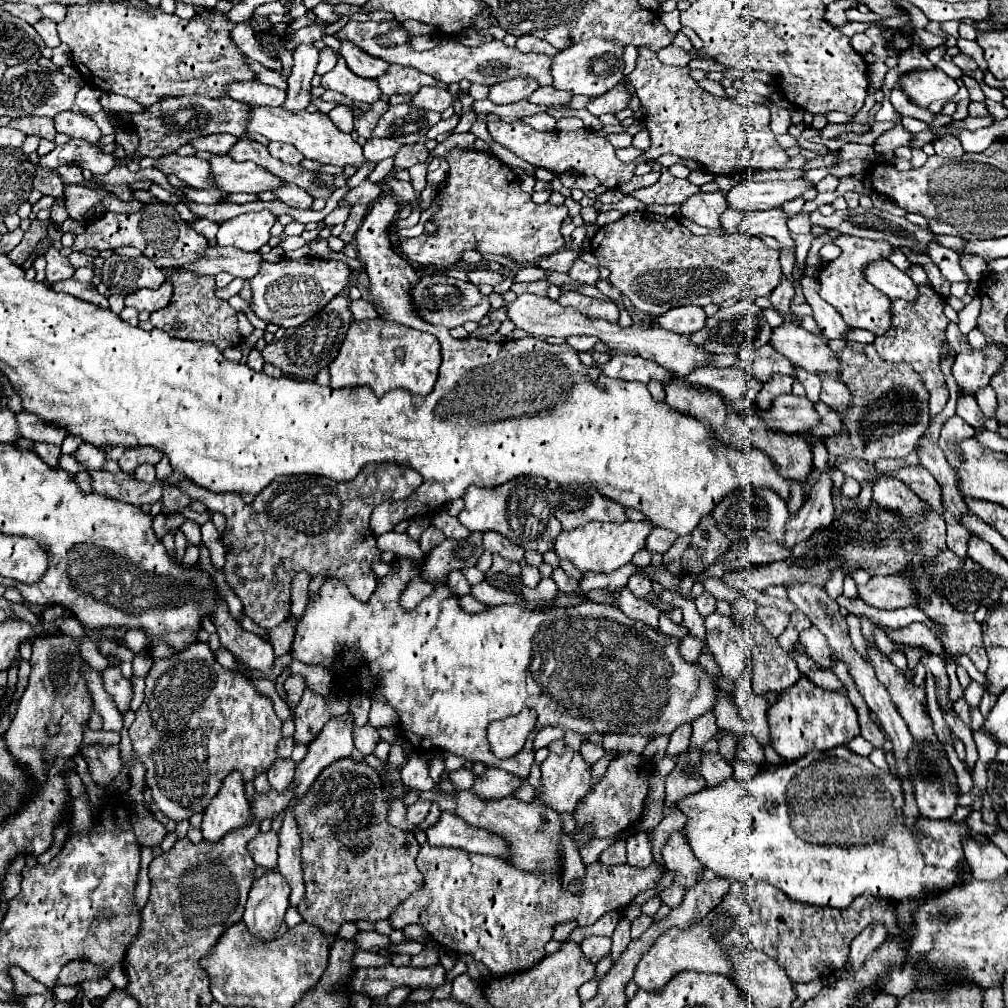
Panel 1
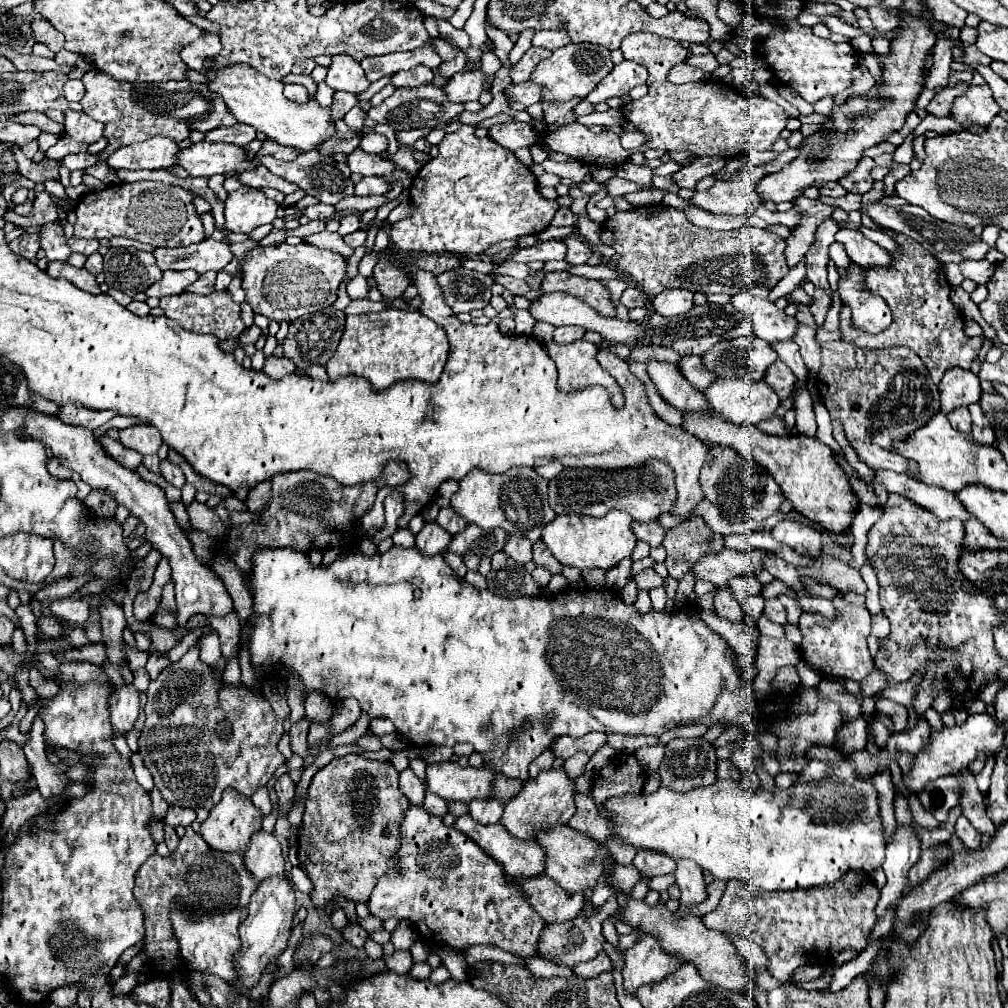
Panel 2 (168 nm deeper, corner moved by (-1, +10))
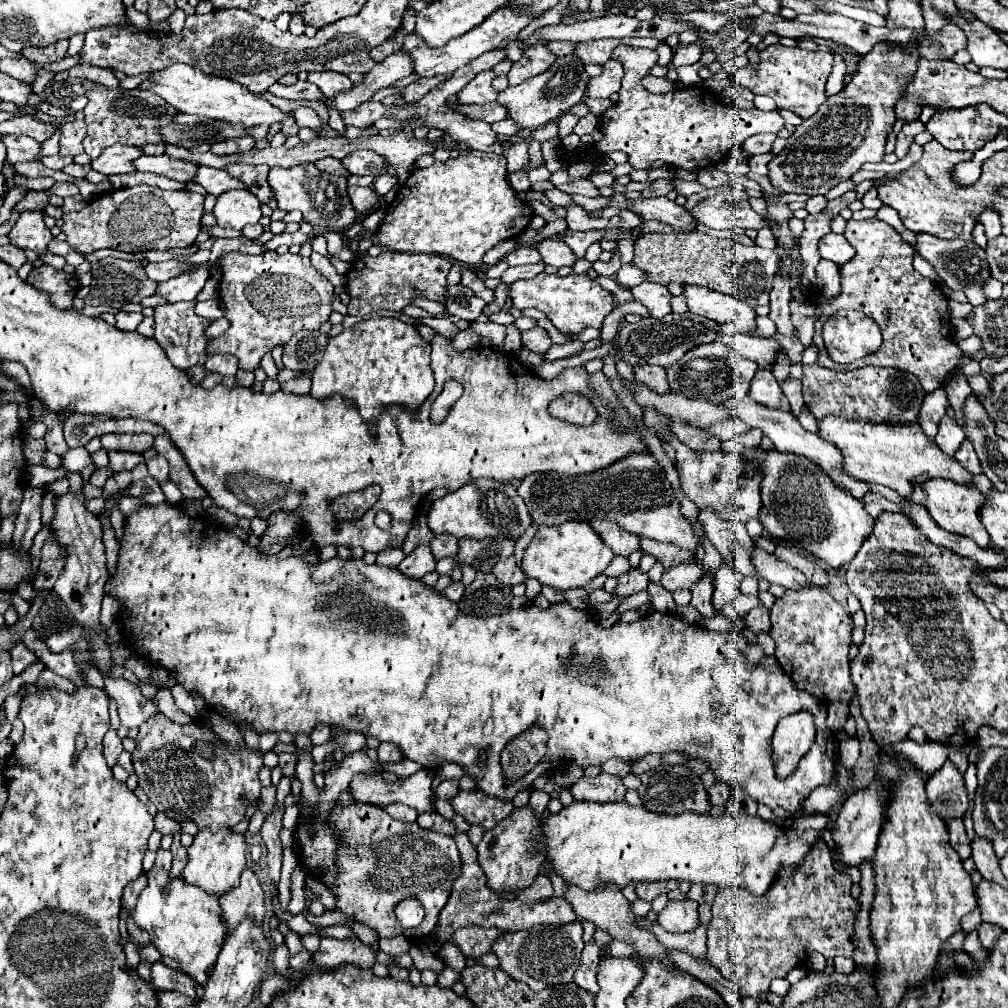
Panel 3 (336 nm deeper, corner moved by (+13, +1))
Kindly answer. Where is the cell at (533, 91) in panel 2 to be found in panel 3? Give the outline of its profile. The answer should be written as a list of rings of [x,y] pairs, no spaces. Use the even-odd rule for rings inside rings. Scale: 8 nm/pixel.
[[[484,103],[484,105],[458,105],[458,113],[470,119],[482,119],[486,123],[496,123],[506,119],[508,111],[498,103]]]

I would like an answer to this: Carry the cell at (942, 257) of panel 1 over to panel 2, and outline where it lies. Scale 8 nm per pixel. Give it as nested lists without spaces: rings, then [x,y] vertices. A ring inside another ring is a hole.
[[[964,260],[962,264],[958,264],[960,270],[962,270],[962,276],[964,278],[970,278],[974,280],[976,284],[986,284],[990,280],[990,276],[994,274],[994,268],[988,260]]]

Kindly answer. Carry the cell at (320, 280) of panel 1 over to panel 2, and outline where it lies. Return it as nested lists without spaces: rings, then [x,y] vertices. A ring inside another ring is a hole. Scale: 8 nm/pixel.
[[[300,242],[296,246],[260,246],[248,252],[244,262],[242,288],[246,302],[254,312],[270,320],[296,320],[306,314],[320,312],[336,302],[336,290],[346,274],[346,260],[330,250],[320,250],[312,244]]]

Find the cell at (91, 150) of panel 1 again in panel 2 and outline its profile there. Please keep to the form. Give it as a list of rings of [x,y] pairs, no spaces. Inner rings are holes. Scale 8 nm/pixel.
[[[66,136],[66,138],[60,138],[52,148],[48,148],[46,156],[54,160],[62,160],[66,154],[78,154],[78,152],[88,152],[88,144],[74,142],[72,138]]]

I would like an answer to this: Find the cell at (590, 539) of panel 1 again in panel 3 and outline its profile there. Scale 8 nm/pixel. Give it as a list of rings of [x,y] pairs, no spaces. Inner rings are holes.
[[[566,521],[560,525],[540,525],[538,533],[530,541],[522,557],[522,571],[526,577],[540,581],[540,585],[550,585],[558,591],[578,589],[590,583],[596,575],[600,575],[608,563],[614,559],[612,549],[608,549],[602,539],[594,533],[588,523]]]

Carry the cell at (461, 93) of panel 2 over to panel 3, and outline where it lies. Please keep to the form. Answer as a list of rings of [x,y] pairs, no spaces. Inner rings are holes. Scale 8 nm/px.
[[[484,71],[476,75],[460,93],[458,103],[460,105],[484,105],[490,101],[496,101],[498,91],[492,87],[492,81],[496,79],[494,71]]]

